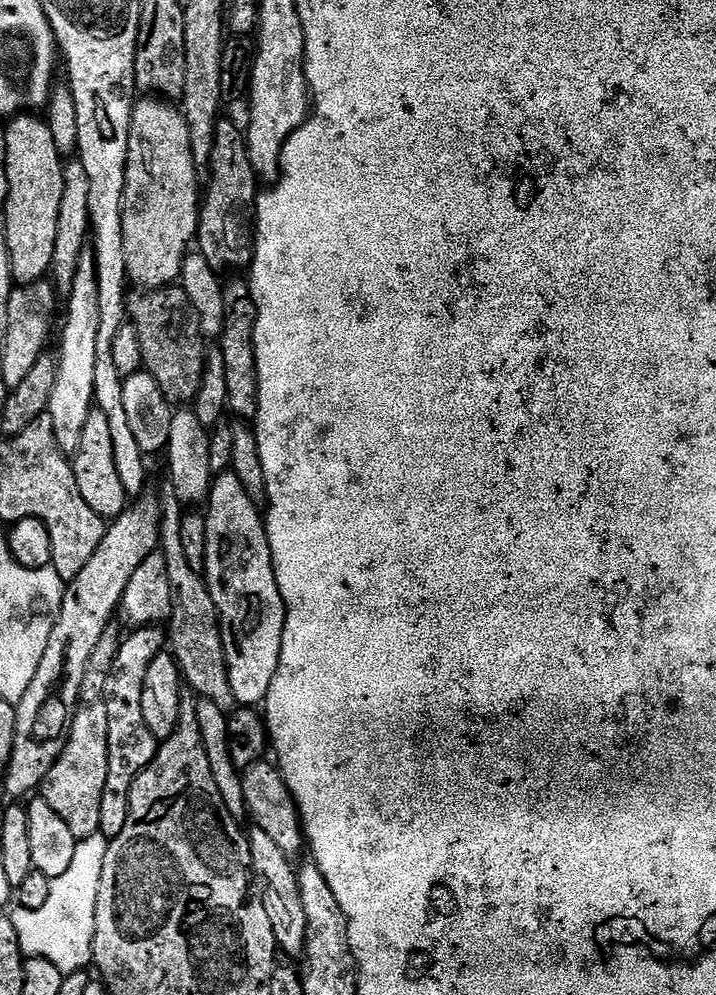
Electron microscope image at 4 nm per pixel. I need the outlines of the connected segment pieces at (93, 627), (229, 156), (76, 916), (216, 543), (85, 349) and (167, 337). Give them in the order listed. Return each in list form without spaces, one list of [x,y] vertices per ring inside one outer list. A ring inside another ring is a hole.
[[[145,494],[133,499],[123,514],[105,527],[102,542],[98,550],[94,550],[94,558],[82,566],[78,578],[67,581],[60,613],[56,615],[54,630],[50,630],[50,642],[46,642],[46,654],[42,654],[42,663],[26,694],[22,694],[16,703],[14,748],[8,772],[2,777],[2,784],[12,798],[24,798],[20,796],[35,788],[37,791],[62,754],[66,729],[80,699],[79,687],[82,686],[86,662],[108,624],[113,623],[112,615],[115,612],[117,615],[121,607],[130,578],[138,575],[142,562],[146,562],[146,558],[159,547],[160,501],[155,495]],[[63,684],[64,696],[60,693]]]
[[[220,118],[214,130],[208,175],[202,188],[200,221],[196,227],[198,250],[217,273],[228,274],[231,268],[247,269],[252,263],[256,246],[256,197],[258,177],[248,157],[245,133],[232,120]]]
[[[97,834],[79,841],[76,845],[76,853],[74,854],[74,862],[70,862],[70,866],[66,870],[66,874],[62,874],[59,880],[53,880],[50,886],[50,898],[46,898],[46,903],[38,906],[38,910],[26,910],[17,907],[11,913],[12,924],[16,927],[18,934],[18,942],[20,950],[25,957],[31,958],[37,956],[46,962],[50,962],[55,968],[62,973],[83,972],[92,964],[92,939],[94,938],[94,914],[95,907],[88,906],[84,908],[84,900],[80,897],[80,888],[76,883],[79,882],[80,868],[92,868],[99,870],[102,862],[106,858],[106,850],[108,849],[108,840]]]
[[[229,470],[219,473],[213,479],[206,501],[206,530],[204,540],[204,568],[202,575],[208,585],[208,593],[216,607],[216,617],[220,620],[220,637],[224,643],[226,670],[230,678],[230,690],[240,706],[260,706],[268,697],[270,682],[280,665],[284,623],[288,609],[278,590],[278,582],[272,565],[272,551],[268,545],[268,529],[261,509],[256,508],[250,495],[239,481],[238,474]]]
[[[84,247],[78,258],[78,270],[74,274],[71,292],[67,293],[68,313],[64,316],[64,333],[60,336],[60,352],[56,361],[54,390],[50,390],[50,402],[46,415],[54,422],[54,438],[65,454],[75,454],[78,442],[82,442],[82,426],[91,414],[94,394],[94,362],[98,344],[98,284],[96,282],[96,255],[91,247]]]
[[[169,286],[167,288],[153,288],[143,294],[128,300],[128,316],[130,322],[136,328],[138,342],[142,346],[142,358],[144,368],[158,382],[162,394],[173,405],[184,406],[187,402],[195,401],[202,374],[204,373],[204,362],[206,359],[206,337],[200,331],[200,323],[196,317],[195,310],[190,306],[190,298],[186,298],[184,289],[179,286]]]

